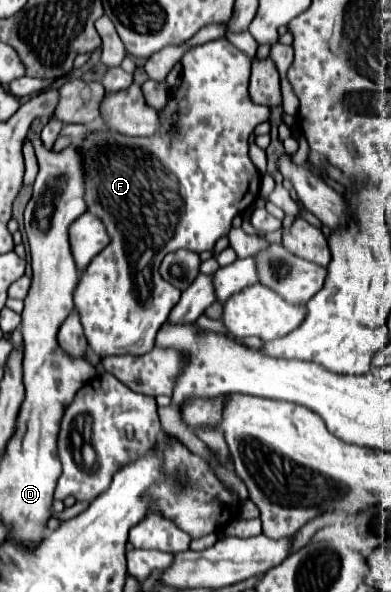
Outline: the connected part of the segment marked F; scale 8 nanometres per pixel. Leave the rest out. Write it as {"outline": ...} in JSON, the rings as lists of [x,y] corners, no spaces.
{"outline":[[[225,37],[223,39],[217,39],[217,41],[209,41],[201,47],[193,47],[189,49],[183,59],[181,59],[181,65],[183,65],[183,75],[181,75],[181,85],[177,89],[173,89],[169,93],[169,103],[167,103],[167,109],[161,113],[161,127],[159,127],[159,135],[155,137],[127,137],[127,135],[121,135],[117,131],[111,131],[111,129],[97,129],[93,131],[85,141],[81,141],[81,153],[83,153],[83,163],[87,167],[87,193],[85,193],[85,199],[87,199],[87,211],[95,213],[107,227],[107,233],[111,237],[111,243],[83,269],[81,273],[81,281],[75,289],[75,309],[79,311],[81,315],[81,325],[85,329],[85,337],[87,337],[87,343],[89,347],[103,359],[103,357],[109,357],[109,355],[143,355],[147,351],[151,351],[155,347],[155,335],[159,331],[159,327],[167,321],[167,315],[169,311],[179,303],[179,295],[181,291],[173,285],[167,285],[165,281],[161,281],[161,275],[159,275],[159,263],[161,259],[171,253],[171,251],[177,251],[178,249],[188,249],[195,253],[201,253],[201,251],[213,251],[215,243],[219,237],[227,235],[231,231],[231,223],[233,223],[233,217],[243,213],[245,209],[249,209],[255,199],[259,197],[259,183],[261,183],[261,173],[257,171],[257,167],[253,165],[253,161],[249,159],[249,153],[247,153],[247,141],[249,141],[249,135],[253,133],[253,129],[267,121],[269,115],[271,115],[271,109],[269,107],[263,107],[263,105],[255,105],[251,99],[249,99],[249,93],[247,93],[247,87],[249,87],[249,73],[251,73],[251,59],[241,53],[237,47],[233,47]]]}

